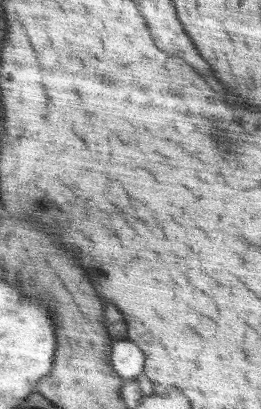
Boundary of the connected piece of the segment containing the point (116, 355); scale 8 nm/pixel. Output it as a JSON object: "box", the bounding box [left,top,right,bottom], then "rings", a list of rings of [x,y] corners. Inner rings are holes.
{"box":[109,339,145,383],"rings":[[[123,339],[112,342],[109,356],[111,368],[121,376],[123,383],[137,379],[145,367],[145,354],[131,340]]]}

